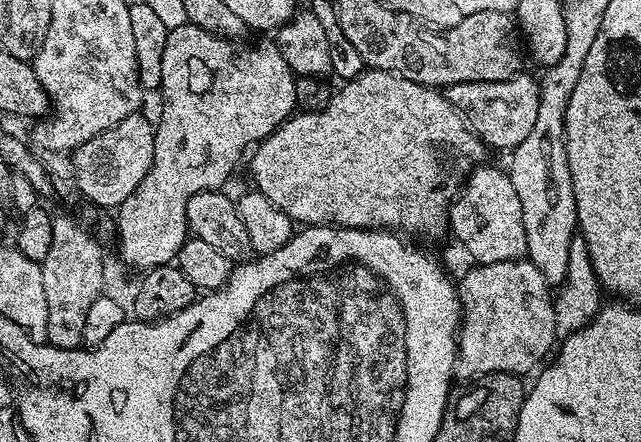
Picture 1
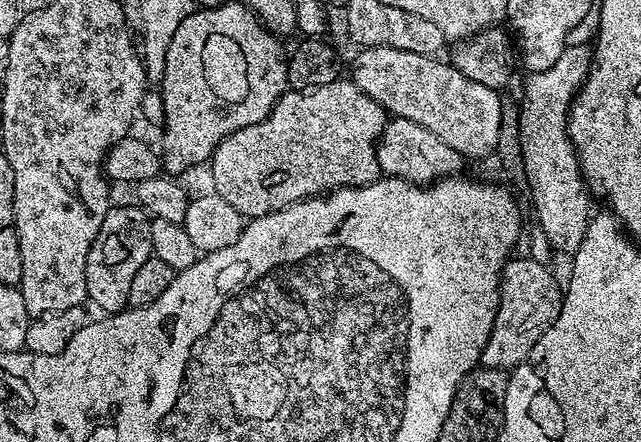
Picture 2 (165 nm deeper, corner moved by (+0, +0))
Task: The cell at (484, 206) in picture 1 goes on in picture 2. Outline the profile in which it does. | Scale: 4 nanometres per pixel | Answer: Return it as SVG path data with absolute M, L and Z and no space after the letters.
M399 118L391 119L385 123L384 132L380 136L378 145L380 169L383 175L398 180L409 180L411 184L427 186L438 180L447 180L455 177L466 164L465 157L454 150L454 146L446 146L434 130L426 126L418 126L418 122L410 122Z

